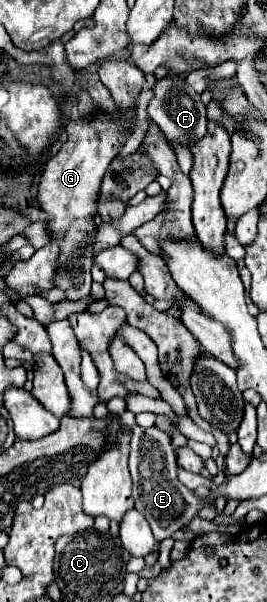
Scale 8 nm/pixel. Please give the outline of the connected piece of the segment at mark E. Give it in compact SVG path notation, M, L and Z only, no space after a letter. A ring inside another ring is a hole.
M122 413L118 415L120 421L128 427L132 427L132 443L130 443L130 473L132 473L132 497L136 503L136 509L146 517L146 521L152 527L152 533L156 541L162 541L170 537L174 531L182 529L190 519L198 515L200 501L198 497L202 495L200 491L190 491L184 487L178 477L176 477L176 467L170 467L166 473L166 447L172 447L170 435L160 431L158 427L142 429L136 425L132 413ZM144 483L144 485L142 485Z

